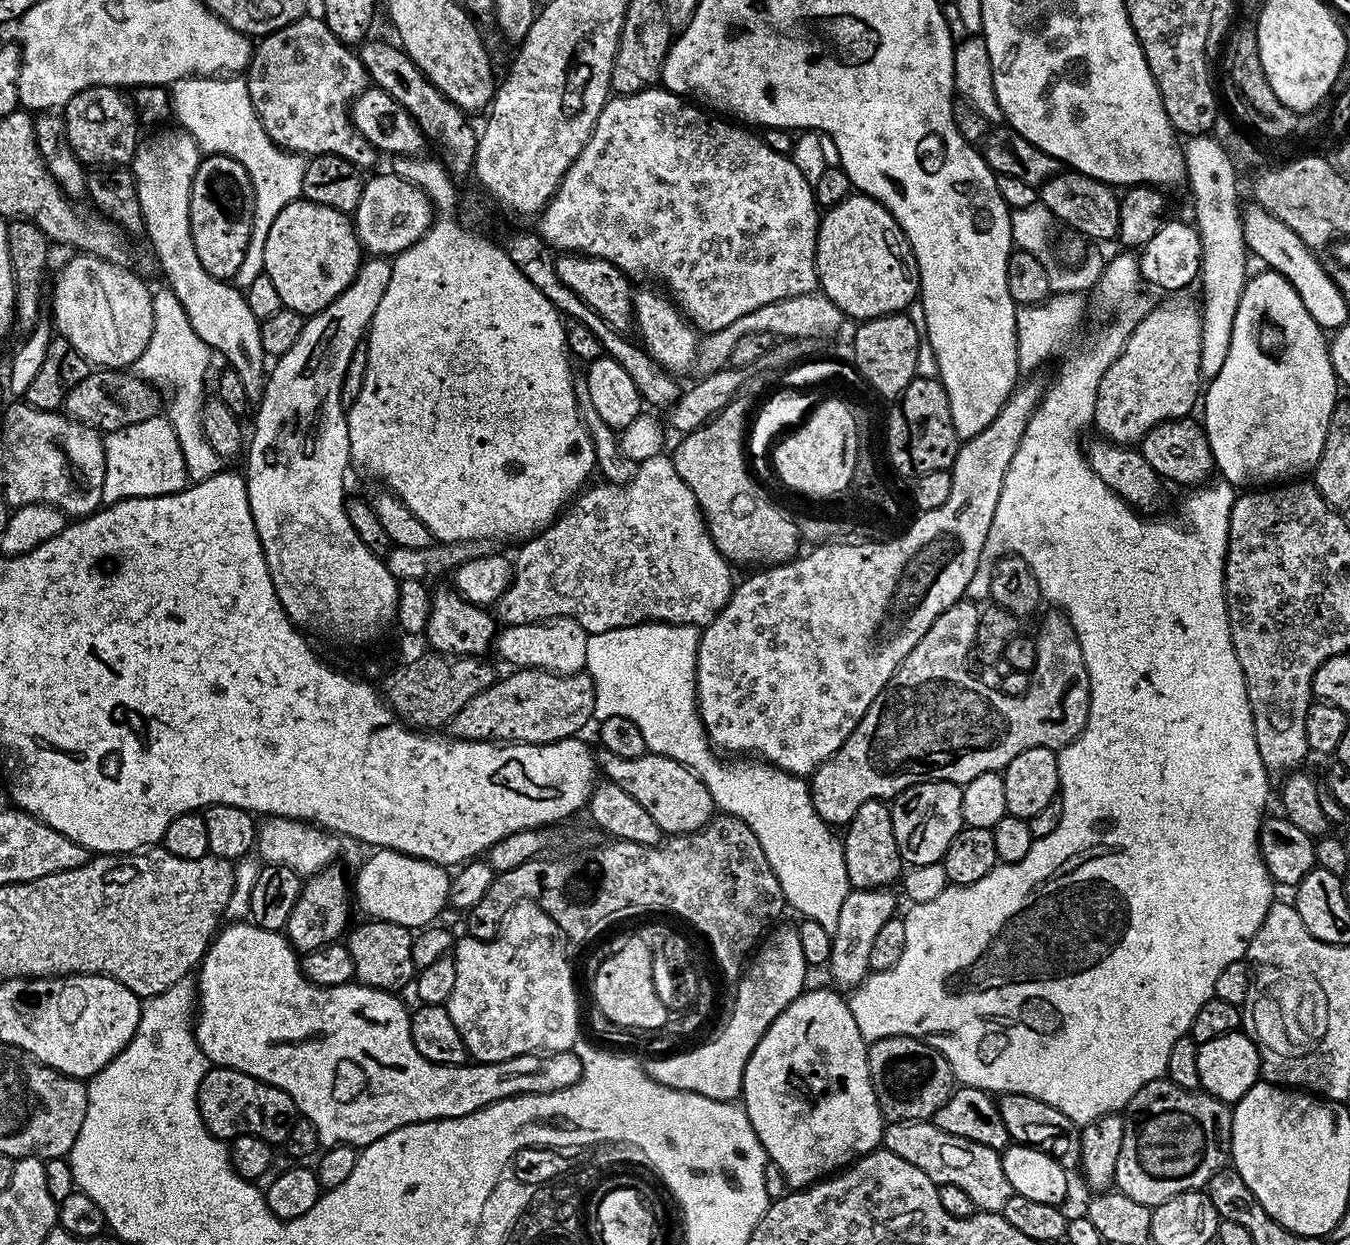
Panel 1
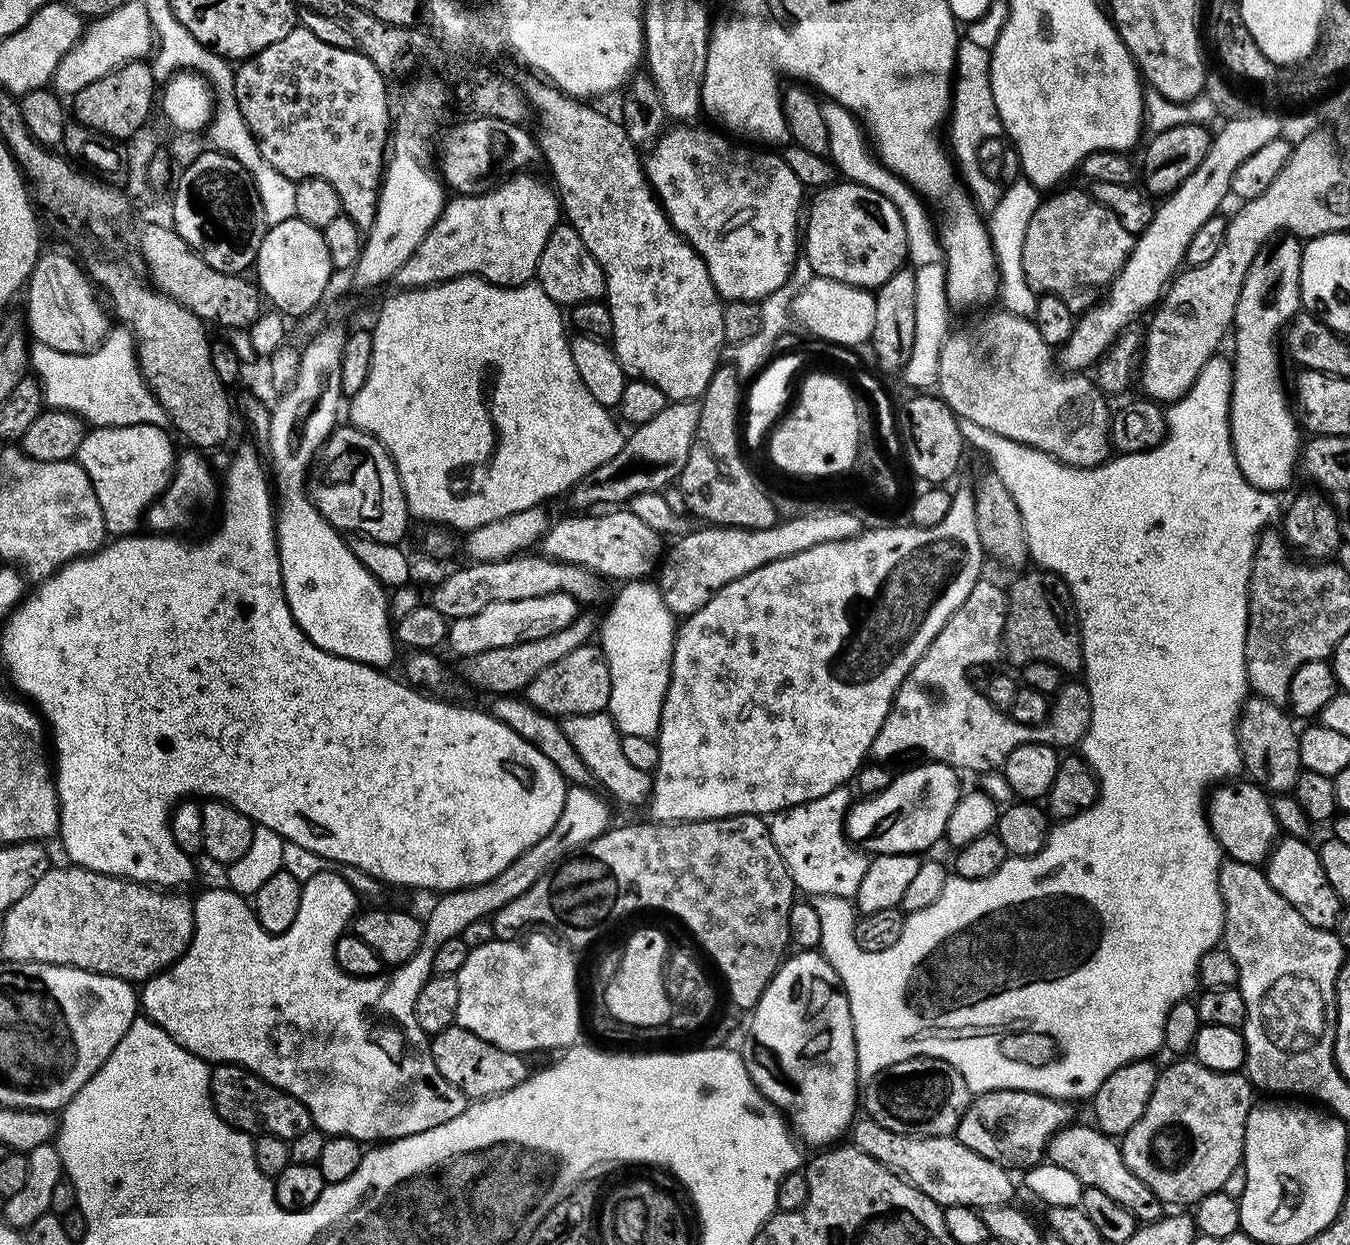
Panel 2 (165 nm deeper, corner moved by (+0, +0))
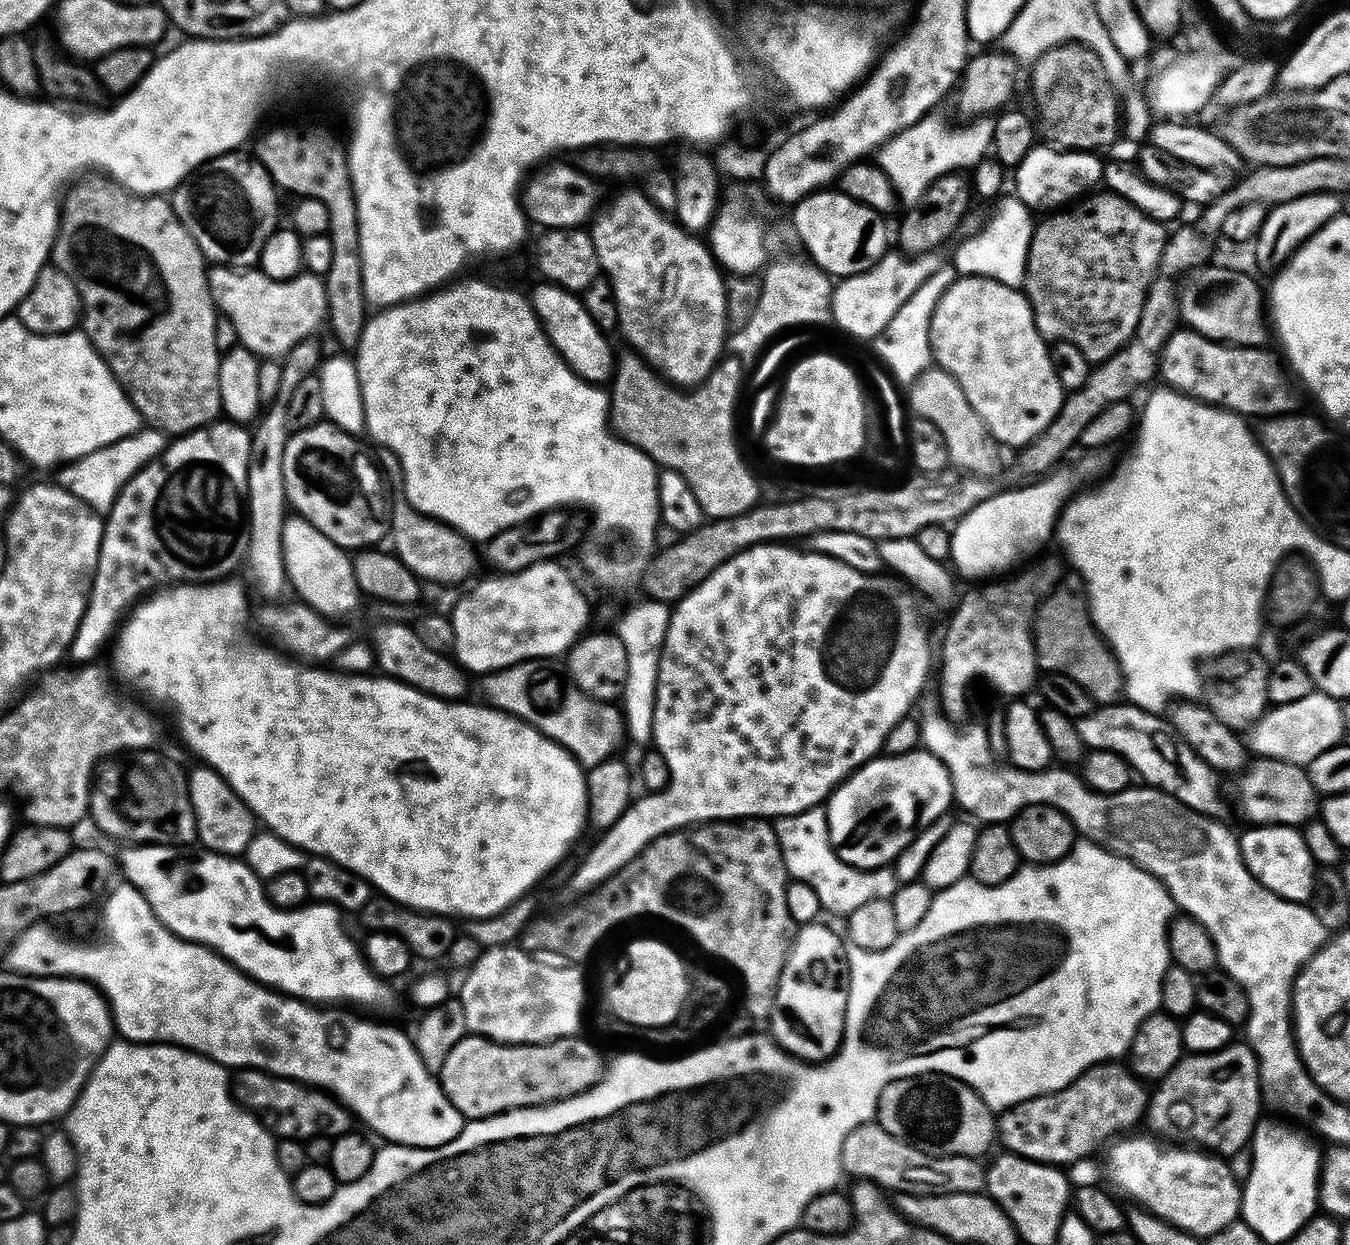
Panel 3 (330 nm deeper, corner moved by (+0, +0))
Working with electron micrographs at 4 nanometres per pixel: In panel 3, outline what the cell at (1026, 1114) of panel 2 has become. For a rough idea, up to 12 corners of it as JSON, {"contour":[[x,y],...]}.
{"contour":[[1120,1062],[1003,1109],[1015,1156],[1065,1166],[1145,1119]]}

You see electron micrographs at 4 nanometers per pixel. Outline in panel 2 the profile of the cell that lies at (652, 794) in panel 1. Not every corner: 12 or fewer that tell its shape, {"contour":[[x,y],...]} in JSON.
{"contour":[[607,711],[569,716],[566,738],[613,801],[651,797],[653,773],[630,766]]}

